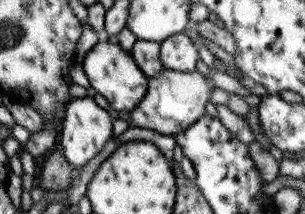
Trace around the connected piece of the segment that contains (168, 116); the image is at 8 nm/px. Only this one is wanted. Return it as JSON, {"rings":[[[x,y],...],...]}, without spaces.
{"rings":[[[216,68],[208,69],[207,75],[200,74],[196,70],[180,72],[164,69],[147,79],[147,89],[140,104],[129,111],[130,126],[174,136],[206,114],[205,105],[209,104],[210,93],[216,88],[240,96],[250,95],[236,79]]]}

